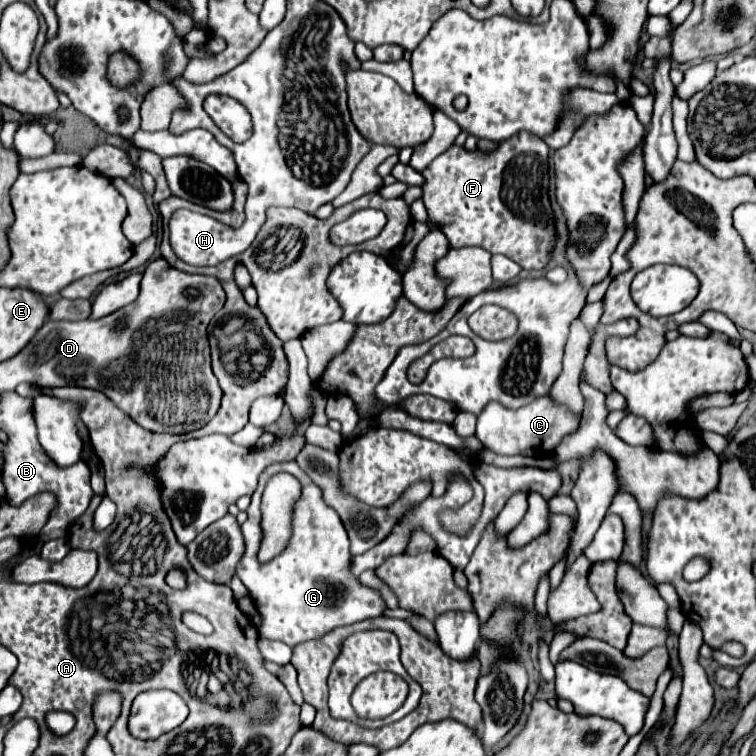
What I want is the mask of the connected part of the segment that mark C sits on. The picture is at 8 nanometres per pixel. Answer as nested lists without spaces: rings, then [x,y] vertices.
[[[550,395],[538,397],[536,401],[520,409],[504,409],[504,405],[500,405],[498,401],[490,401],[488,409],[484,409],[484,413],[480,413],[476,421],[476,437],[486,449],[498,455],[546,457],[566,435],[572,435],[578,425],[580,417],[576,417],[576,413],[570,413],[570,409],[564,409],[564,405],[556,405]]]

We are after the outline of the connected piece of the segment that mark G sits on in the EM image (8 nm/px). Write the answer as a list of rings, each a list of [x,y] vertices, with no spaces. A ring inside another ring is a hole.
[[[274,463],[270,465],[258,481],[258,487],[252,495],[252,503],[246,509],[248,519],[242,523],[242,535],[246,543],[244,557],[236,567],[236,575],[246,585],[254,605],[262,617],[260,621],[260,637],[282,641],[288,647],[298,643],[318,639],[330,633],[336,627],[352,625],[370,617],[380,617],[386,609],[382,595],[376,589],[370,589],[360,583],[360,579],[352,577],[348,565],[352,563],[350,555],[350,541],[346,529],[338,517],[338,513],[328,507],[322,499],[320,487],[312,483],[312,479],[294,463]],[[288,471],[302,483],[302,497],[294,505],[294,519],[292,519],[292,539],[282,555],[272,559],[270,563],[260,563],[256,559],[262,529],[260,529],[260,497],[264,485],[274,473]]]

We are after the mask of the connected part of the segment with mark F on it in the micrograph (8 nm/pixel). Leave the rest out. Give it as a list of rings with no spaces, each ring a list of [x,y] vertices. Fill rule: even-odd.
[[[516,133],[512,135],[508,141],[502,141],[496,149],[492,151],[480,151],[480,149],[474,149],[474,151],[468,151],[466,147],[458,147],[458,145],[452,145],[448,151],[444,151],[442,155],[438,155],[430,165],[428,169],[424,169],[424,195],[422,195],[422,201],[428,209],[428,221],[426,225],[428,227],[438,227],[450,241],[450,247],[468,247],[468,245],[476,245],[476,247],[482,247],[486,251],[490,251],[492,255],[500,253],[500,255],[506,255],[508,259],[512,259],[514,263],[518,263],[522,269],[542,269],[546,267],[548,259],[550,259],[550,251],[554,247],[554,223],[552,223],[552,209],[550,209],[550,201],[548,201],[548,145],[536,137],[534,133]]]

